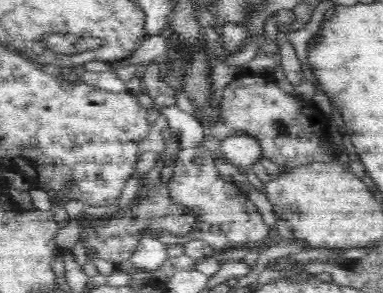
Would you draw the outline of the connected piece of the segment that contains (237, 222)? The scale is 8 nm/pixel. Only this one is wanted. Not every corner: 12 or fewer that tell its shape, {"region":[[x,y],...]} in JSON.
{"region":[[202,144],[181,147],[168,182],[174,200],[198,204],[183,235],[220,252],[268,236],[256,205],[222,178]]}

